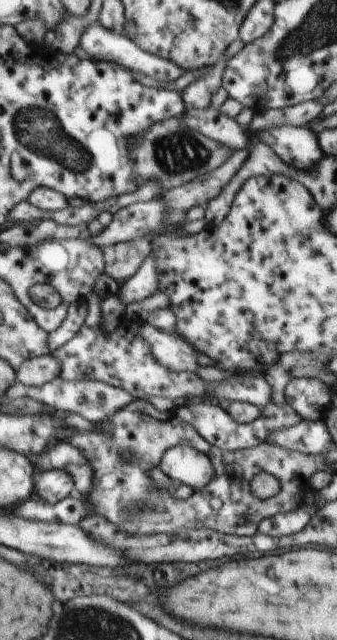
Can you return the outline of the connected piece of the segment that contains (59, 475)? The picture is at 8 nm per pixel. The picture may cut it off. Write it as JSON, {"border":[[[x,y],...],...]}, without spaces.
{"border":[[[50,470],[38,473],[34,494],[50,505],[75,494],[75,483],[72,476],[62,470]]]}

